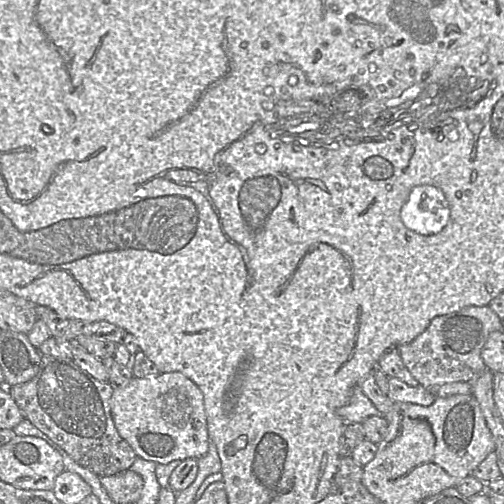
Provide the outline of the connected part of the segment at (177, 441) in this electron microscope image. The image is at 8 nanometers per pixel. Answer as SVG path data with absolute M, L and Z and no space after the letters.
M179 371L132 377L127 384L114 386L110 411L119 435L144 460L168 464L173 460L200 459L209 450L204 395Z

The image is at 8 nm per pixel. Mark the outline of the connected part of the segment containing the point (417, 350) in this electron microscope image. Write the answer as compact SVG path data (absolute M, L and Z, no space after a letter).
M469 306L431 320L424 332L397 349L413 378L425 388L454 382L472 382L487 369L481 351L492 332L502 330L502 321L487 306Z

